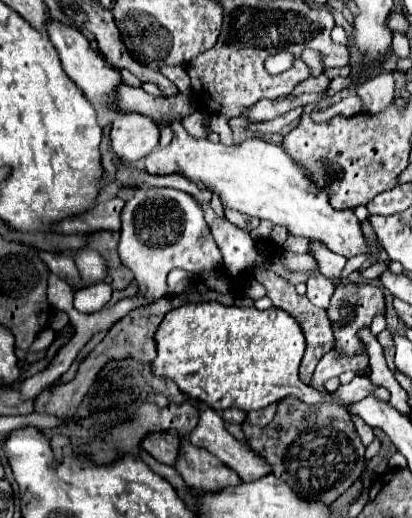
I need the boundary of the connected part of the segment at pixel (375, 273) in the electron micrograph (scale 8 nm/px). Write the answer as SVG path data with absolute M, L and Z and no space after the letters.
M374 261L368 269L364 269L364 271L360 271L360 273L362 273L362 277L364 277L366 281L370 281L370 279L380 277L380 273L386 271L386 269L388 269L388 263L386 263L386 261Z

